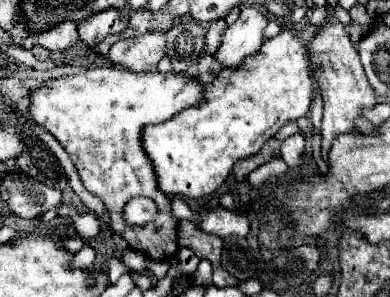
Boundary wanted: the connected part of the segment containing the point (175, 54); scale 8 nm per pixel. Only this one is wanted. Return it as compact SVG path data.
M182 20L178 26L172 26L166 32L166 54L172 60L174 72L188 72L204 48L206 28L198 20Z

